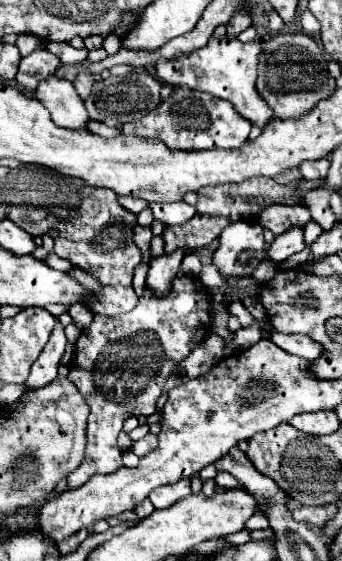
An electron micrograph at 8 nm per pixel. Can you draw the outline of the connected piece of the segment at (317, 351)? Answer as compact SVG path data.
M268 324L268 338L280 346L282 350L286 350L288 354L296 354L300 358L306 358L306 360L314 360L316 356L322 354L322 346L314 340L310 340L310 336L304 336L304 334L280 334L276 332L270 324Z

